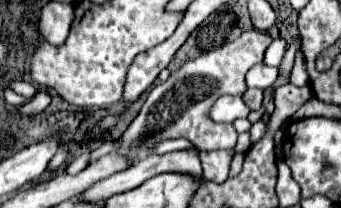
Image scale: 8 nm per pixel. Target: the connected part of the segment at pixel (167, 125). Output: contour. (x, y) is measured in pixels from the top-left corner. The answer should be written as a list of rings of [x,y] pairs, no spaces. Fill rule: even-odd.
[[[257,29],[245,31],[239,39],[225,43],[213,51],[201,53],[197,59],[185,63],[181,69],[173,71],[165,83],[159,83],[151,89],[147,101],[143,103],[135,121],[127,127],[121,135],[119,153],[129,153],[129,157],[141,159],[149,153],[163,139],[189,139],[197,149],[229,149],[237,143],[237,131],[233,125],[213,123],[209,119],[211,105],[221,95],[243,95],[245,93],[245,73],[253,67],[263,63],[263,53],[269,47],[271,37]]]

